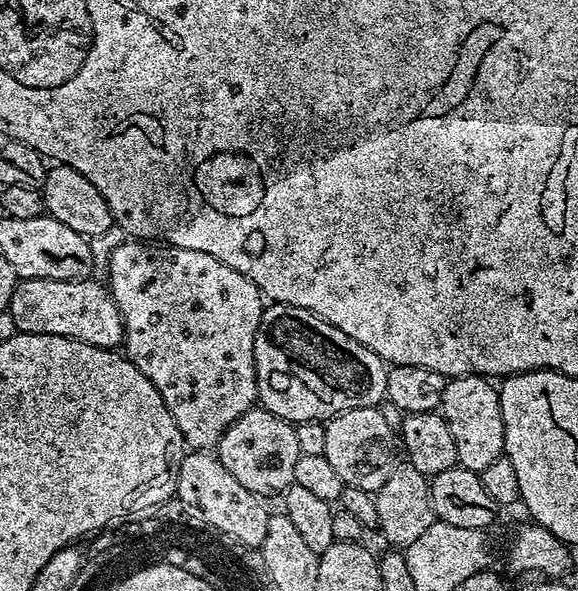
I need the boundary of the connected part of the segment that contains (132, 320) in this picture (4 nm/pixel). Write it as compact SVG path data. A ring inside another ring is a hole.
M122 240L118 247L110 254L110 282L108 289L110 295L116 300L116 308L120 308L122 317L122 336L124 339L124 353L148 380L160 392L168 412L172 414L172 420L176 420L176 428L180 428L182 439L191 451L205 450L217 447L220 436L233 422L240 420L244 412L255 409L258 402L258 385L256 384L256 364L254 363L254 345L256 344L256 332L260 328L262 311L264 309L264 295L248 276L236 272L236 268L228 268L228 264L220 264L204 252L192 252L192 248L176 248L165 244L155 244L150 240Z

